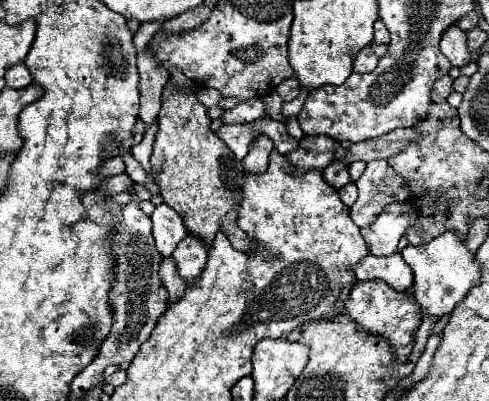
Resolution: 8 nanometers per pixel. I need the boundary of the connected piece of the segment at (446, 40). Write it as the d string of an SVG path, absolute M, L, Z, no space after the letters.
M451 25L441 37L441 53L451 61L455 67L463 67L471 61L467 49L467 33L457 25Z

